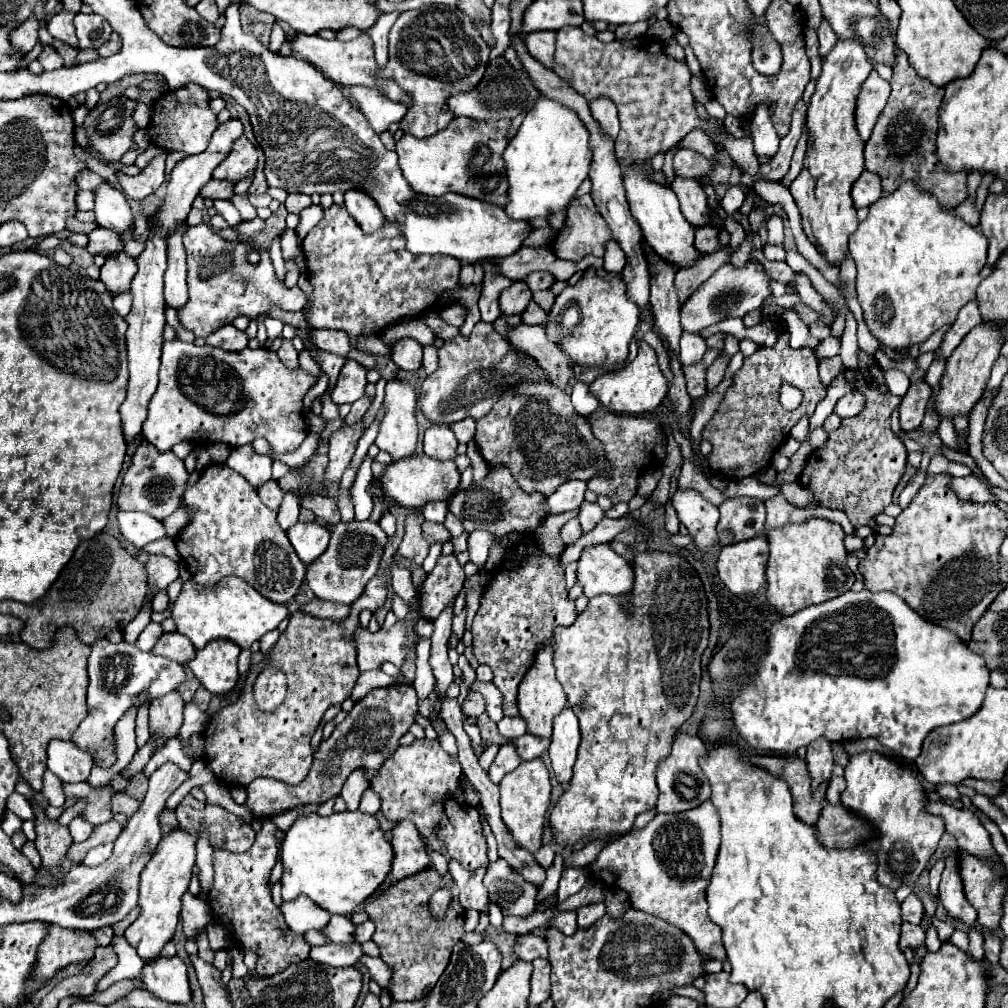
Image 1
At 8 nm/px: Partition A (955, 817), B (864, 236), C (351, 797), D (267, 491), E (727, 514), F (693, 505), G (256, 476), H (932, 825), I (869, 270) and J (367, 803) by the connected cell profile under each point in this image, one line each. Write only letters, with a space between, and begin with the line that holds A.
A
B I
C
D
E
F
G
H
J

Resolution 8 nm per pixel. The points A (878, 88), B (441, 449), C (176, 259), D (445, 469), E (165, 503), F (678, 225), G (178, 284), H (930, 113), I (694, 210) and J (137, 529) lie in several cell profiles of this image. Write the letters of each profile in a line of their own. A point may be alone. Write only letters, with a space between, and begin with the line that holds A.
A
B
C G
D
E
F
H
I
J

